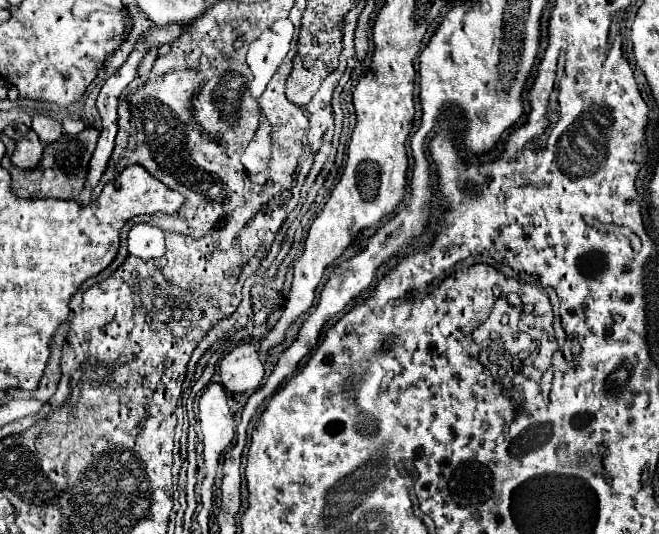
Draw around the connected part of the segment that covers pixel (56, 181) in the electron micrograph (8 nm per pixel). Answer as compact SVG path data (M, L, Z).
M87 126L77 136L63 134L57 142L51 142L43 150L43 158L33 170L21 170L11 166L11 192L19 198L59 198L59 200L75 200L85 186L85 176L89 170L89 160L95 152L99 138L99 130Z

